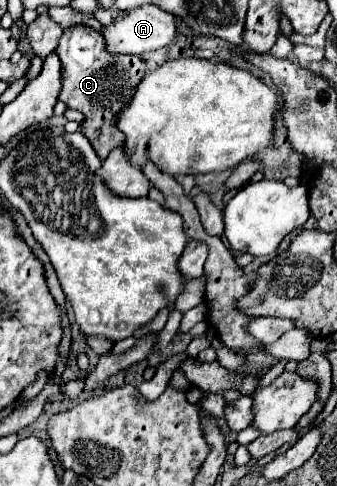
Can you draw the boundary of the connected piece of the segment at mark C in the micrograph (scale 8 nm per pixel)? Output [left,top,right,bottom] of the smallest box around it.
[56,25,146,161]

